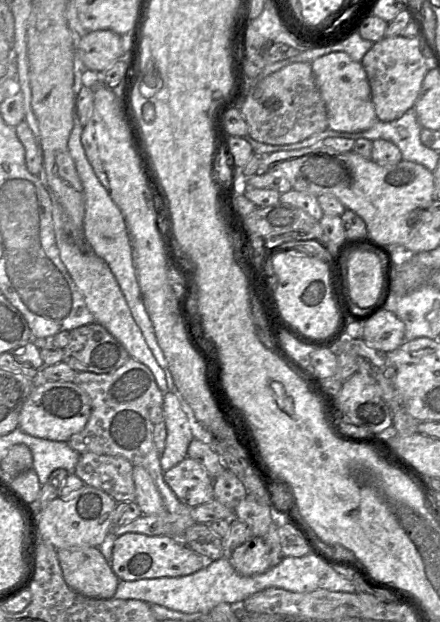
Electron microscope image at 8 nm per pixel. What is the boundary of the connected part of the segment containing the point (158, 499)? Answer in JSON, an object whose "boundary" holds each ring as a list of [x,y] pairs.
{"boundary":[[[133,465],[135,503],[143,515],[159,515],[165,510],[162,497],[147,470]]]}

